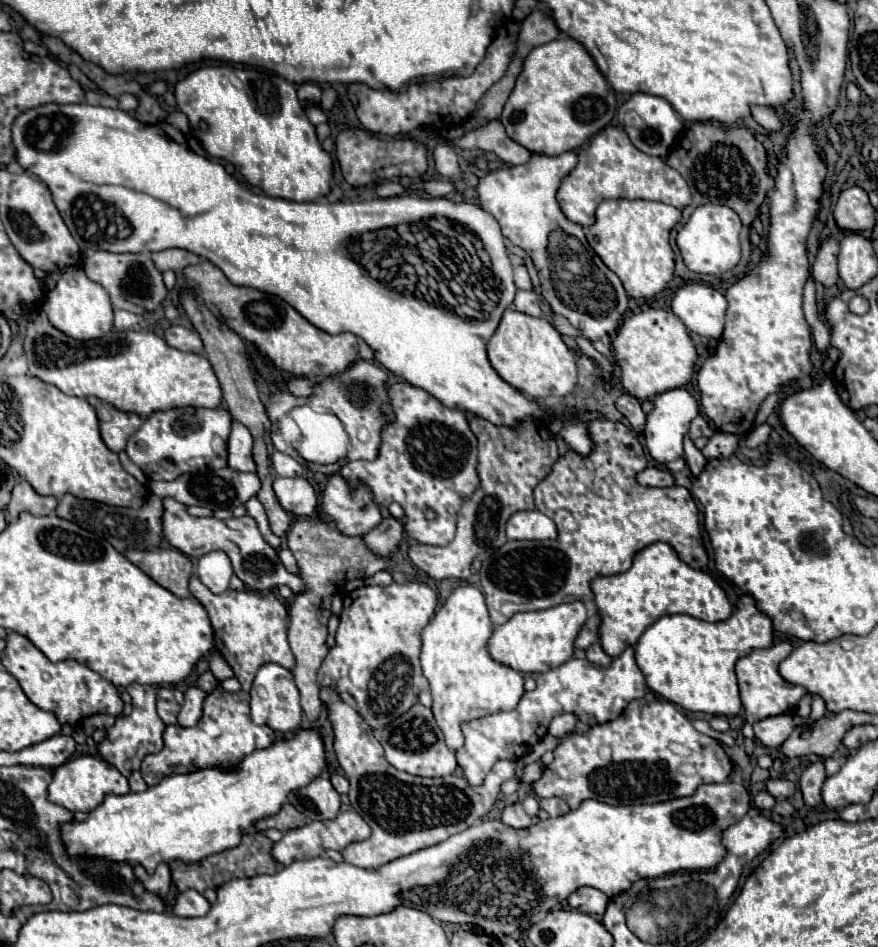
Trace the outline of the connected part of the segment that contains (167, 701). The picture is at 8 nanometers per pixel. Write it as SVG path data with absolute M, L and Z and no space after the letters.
M177 688L157 690L157 712L165 724L177 724L177 714L183 706L183 692Z

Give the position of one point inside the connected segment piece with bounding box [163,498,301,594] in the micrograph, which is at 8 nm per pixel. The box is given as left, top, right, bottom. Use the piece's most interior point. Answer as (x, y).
(254, 561)

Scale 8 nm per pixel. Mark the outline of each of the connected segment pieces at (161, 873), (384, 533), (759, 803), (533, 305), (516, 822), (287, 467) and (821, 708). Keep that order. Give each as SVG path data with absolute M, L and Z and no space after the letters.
M137 864L133 870L135 870L137 878L145 884L145 888L147 888L149 892L155 892L155 894L159 894L159 896L163 898L163 896L171 890L171 868L169 868L169 864L159 864L153 874L149 874L149 872L147 872L143 866L139 866L139 864Z
M389 516L389 518L383 518L369 534L365 534L365 544L379 556L389 556L399 540L401 540L401 534L403 534L403 524L401 520Z
M761 790L761 792L753 798L753 804L755 804L759 810L771 810L773 804L775 804L775 798L773 798L767 790Z
M517 290L515 300L513 300L513 304L509 308L517 310L517 312L523 312L523 314L529 314L529 316L543 316L533 290L529 290L529 292L527 290Z
M521 802L509 804L509 806L503 810L501 820L503 820L503 824L507 824L507 826L511 826L511 828L529 828L529 826L531 826L531 818L529 818L527 812L523 810Z
M273 452L271 460L273 460L273 468L277 476L303 476L305 474L303 466L283 452Z
M813 694L813 704L811 704L811 714L809 714L809 718L819 720L819 718L823 718L825 714L827 714L827 708L825 708L825 704L823 704L823 698L821 698L819 694Z

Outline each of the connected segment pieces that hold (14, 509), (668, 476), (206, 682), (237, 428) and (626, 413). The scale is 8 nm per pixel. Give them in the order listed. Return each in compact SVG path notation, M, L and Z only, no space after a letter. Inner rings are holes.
M21 480L17 482L17 486L13 488L13 496L11 496L11 502L7 506L11 518L17 518L19 512L31 512L31 514L39 514L39 516L45 516L45 514L53 514L53 510L57 508L57 500L51 498L51 496L39 496L29 482Z
M649 466L641 474L637 474L637 482L643 486L675 486L673 474L657 466Z
M205 672L205 674L201 674L199 678L197 678L197 682L195 682L201 690L205 690L205 692L211 692L219 682L217 682L217 678L211 674L211 672Z
M233 422L229 434L229 466L239 472L255 472L257 466L253 462L253 436L241 422Z
M622 394L619 400L615 402L617 410L629 421L631 428L637 434L643 434L645 428L645 412L641 410L641 404L637 398L629 396L629 394Z

